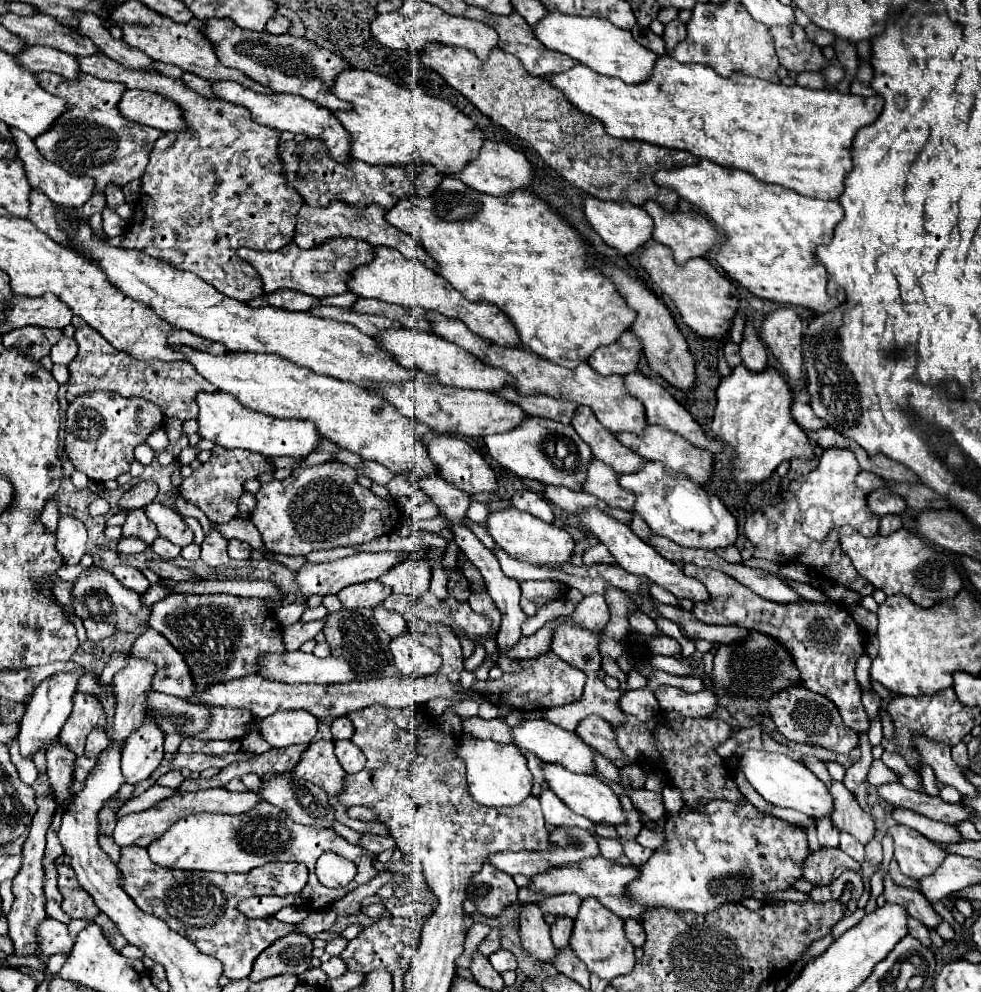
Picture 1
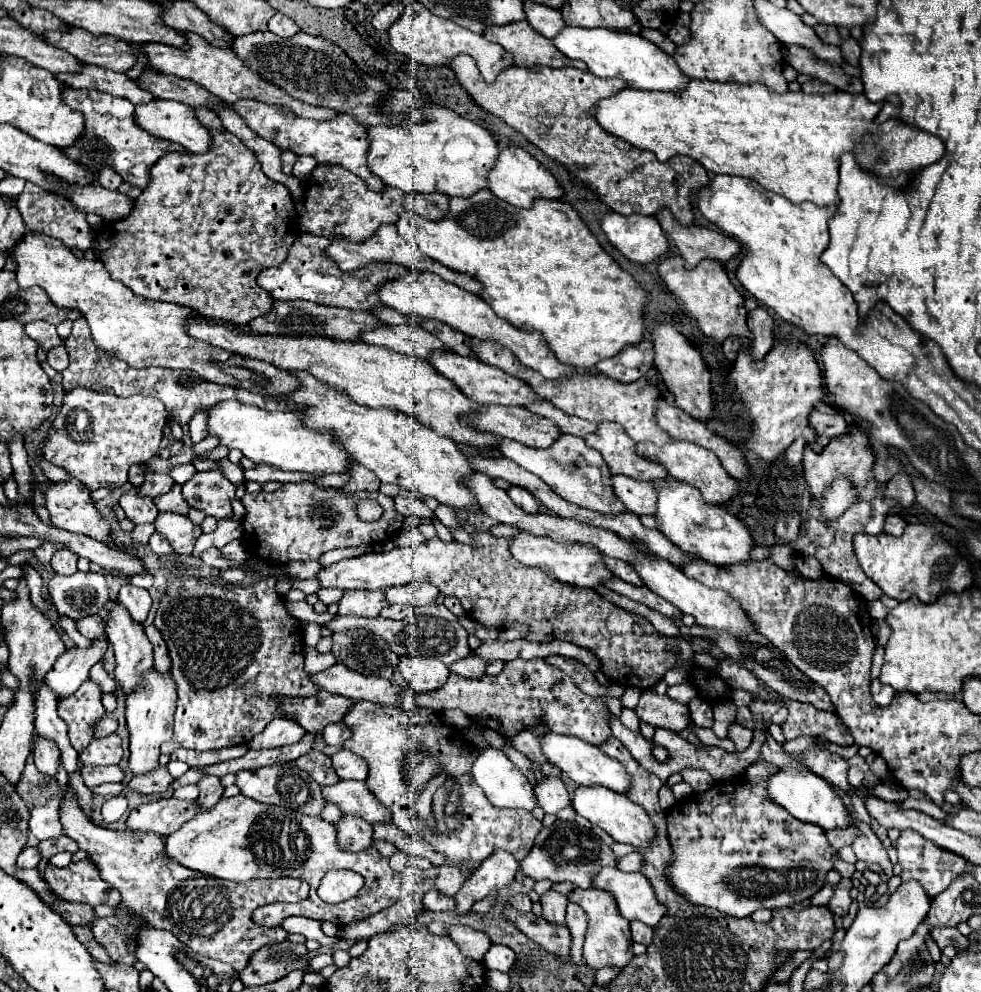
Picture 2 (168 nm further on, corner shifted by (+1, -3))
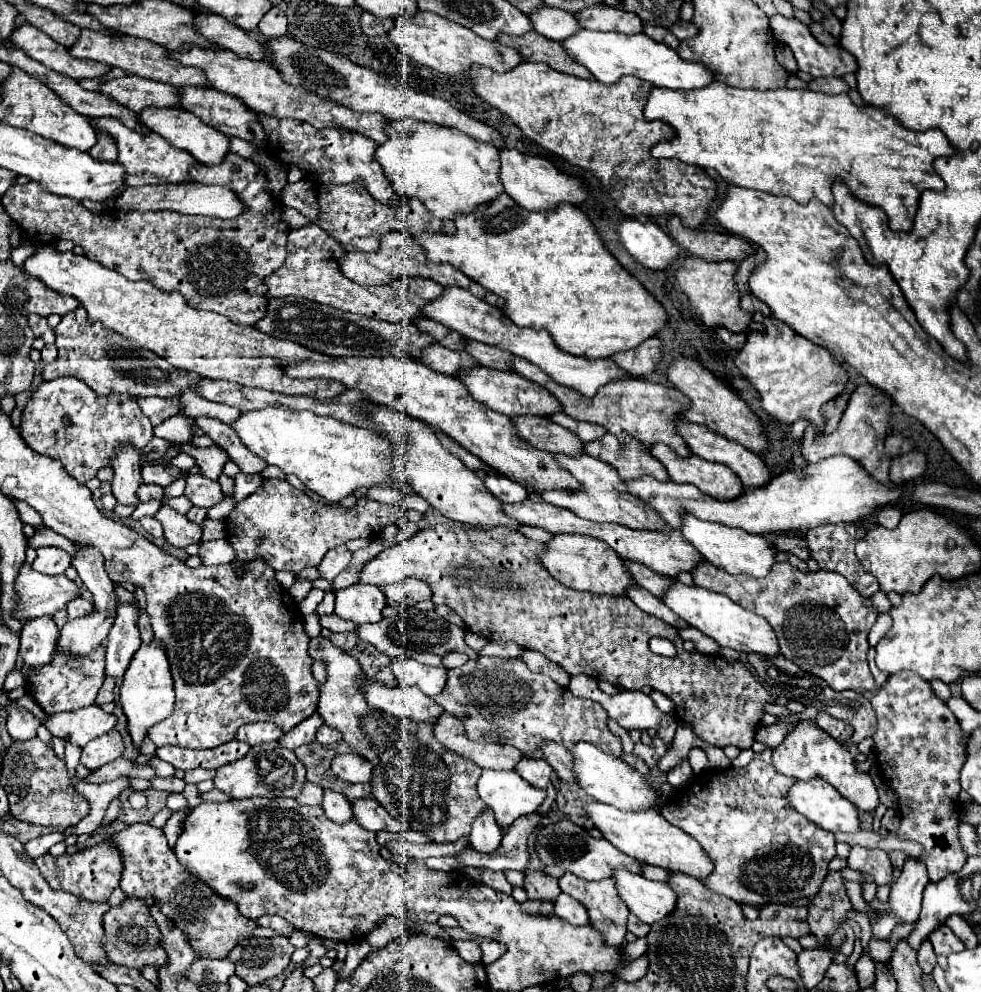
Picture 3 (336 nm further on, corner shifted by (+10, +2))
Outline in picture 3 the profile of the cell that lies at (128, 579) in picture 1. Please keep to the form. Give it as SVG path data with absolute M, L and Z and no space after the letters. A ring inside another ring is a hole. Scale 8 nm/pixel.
M119 605L117 619L107 637L107 677L123 677L133 653L139 649L139 629L137 629L137 607Z

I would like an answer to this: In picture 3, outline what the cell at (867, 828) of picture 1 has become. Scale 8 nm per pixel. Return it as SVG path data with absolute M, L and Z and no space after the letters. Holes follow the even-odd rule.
M851 847L849 867L861 873L869 873L877 885L891 885L893 883L893 867L885 851L881 849L865 849L865 847Z

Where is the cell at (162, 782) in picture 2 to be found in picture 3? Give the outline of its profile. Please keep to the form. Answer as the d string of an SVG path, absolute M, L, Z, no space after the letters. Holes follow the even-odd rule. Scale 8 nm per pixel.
M153 777L151 783L153 783L155 789L167 791L167 793L181 793L181 791L185 789L185 781L183 781L183 779L177 779L177 777L167 777L167 779Z

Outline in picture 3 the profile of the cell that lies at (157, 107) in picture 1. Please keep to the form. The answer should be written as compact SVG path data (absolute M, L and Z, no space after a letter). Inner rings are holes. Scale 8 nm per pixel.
M147 107L145 111L139 113L139 117L141 117L141 121L151 131L159 133L173 147L179 147L183 151L189 151L203 165L223 163L225 155L229 153L229 137L227 135L221 135L221 131L217 131L217 129L201 123L201 119L197 119L193 113L189 113L185 109L153 109L153 107Z

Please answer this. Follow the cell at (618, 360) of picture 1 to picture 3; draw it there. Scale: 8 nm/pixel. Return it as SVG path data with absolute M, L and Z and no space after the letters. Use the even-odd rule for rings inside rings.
M651 337L647 341L643 341L637 349L633 351L621 351L617 355L613 355L611 359L625 369L625 373L639 377L639 375L647 375L653 373L659 363L661 363L661 349L663 343L659 337Z

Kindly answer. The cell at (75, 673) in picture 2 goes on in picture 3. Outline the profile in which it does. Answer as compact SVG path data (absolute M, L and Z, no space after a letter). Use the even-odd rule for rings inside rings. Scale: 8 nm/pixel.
M117 607L113 611L93 611L93 615L67 621L61 629L57 647L71 655L87 655L93 649L107 643L107 635L115 621Z

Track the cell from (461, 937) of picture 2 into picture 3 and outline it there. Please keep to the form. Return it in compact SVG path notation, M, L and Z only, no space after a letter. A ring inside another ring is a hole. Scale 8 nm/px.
M459 939L453 945L455 945L457 953L465 961L469 961L469 963L481 963L481 949L479 949L479 943L477 941L463 941L463 939Z

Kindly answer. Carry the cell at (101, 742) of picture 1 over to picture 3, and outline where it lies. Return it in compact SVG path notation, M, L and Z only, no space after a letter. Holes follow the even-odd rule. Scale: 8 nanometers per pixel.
M117 729L89 741L85 747L83 747L83 755L81 755L81 763L87 767L87 769L97 769L97 767L103 767L105 763L111 763L115 761L117 757L121 757L125 749L125 743L123 743L123 737Z

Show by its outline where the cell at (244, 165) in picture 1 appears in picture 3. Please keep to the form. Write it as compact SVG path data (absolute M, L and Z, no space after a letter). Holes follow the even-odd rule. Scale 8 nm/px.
M229 153L221 165L193 167L191 179L193 183L231 187L247 205L247 211L235 219L211 219L209 225L201 229L193 225L193 217L173 211L129 211L109 217L107 213L95 215L83 209L75 199L43 191L43 187L37 187L33 181L13 185L5 193L5 199L1 197L1 205L33 243L47 245L69 239L85 251L87 259L131 281L147 279L161 291L179 291L195 309L215 311L237 325L253 327L267 311L267 297L259 295L261 287L263 293L267 293L263 281L279 269L287 257L285 243L289 227L281 219L283 205L275 203L265 189L267 179L263 171L235 153Z

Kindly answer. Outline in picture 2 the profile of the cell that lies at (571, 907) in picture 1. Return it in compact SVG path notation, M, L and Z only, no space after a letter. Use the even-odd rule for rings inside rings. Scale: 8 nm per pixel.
M568 902L566 908L566 924L572 928L572 962L582 966L584 934L586 934L586 912L576 902Z

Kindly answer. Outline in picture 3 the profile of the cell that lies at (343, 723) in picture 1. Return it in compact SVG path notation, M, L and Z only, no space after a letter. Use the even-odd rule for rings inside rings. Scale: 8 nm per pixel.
M323 725L323 727L319 727L319 731L317 731L317 741L319 741L321 745L333 745L333 743L341 741L341 733L339 733L337 729L331 729L331 727Z

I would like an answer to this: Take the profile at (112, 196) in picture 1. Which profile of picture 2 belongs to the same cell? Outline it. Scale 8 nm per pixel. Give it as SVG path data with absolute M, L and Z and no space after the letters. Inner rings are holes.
M102 168L100 174L98 174L98 182L100 182L104 188L118 190L118 186L122 184L122 178L120 178L112 168Z

